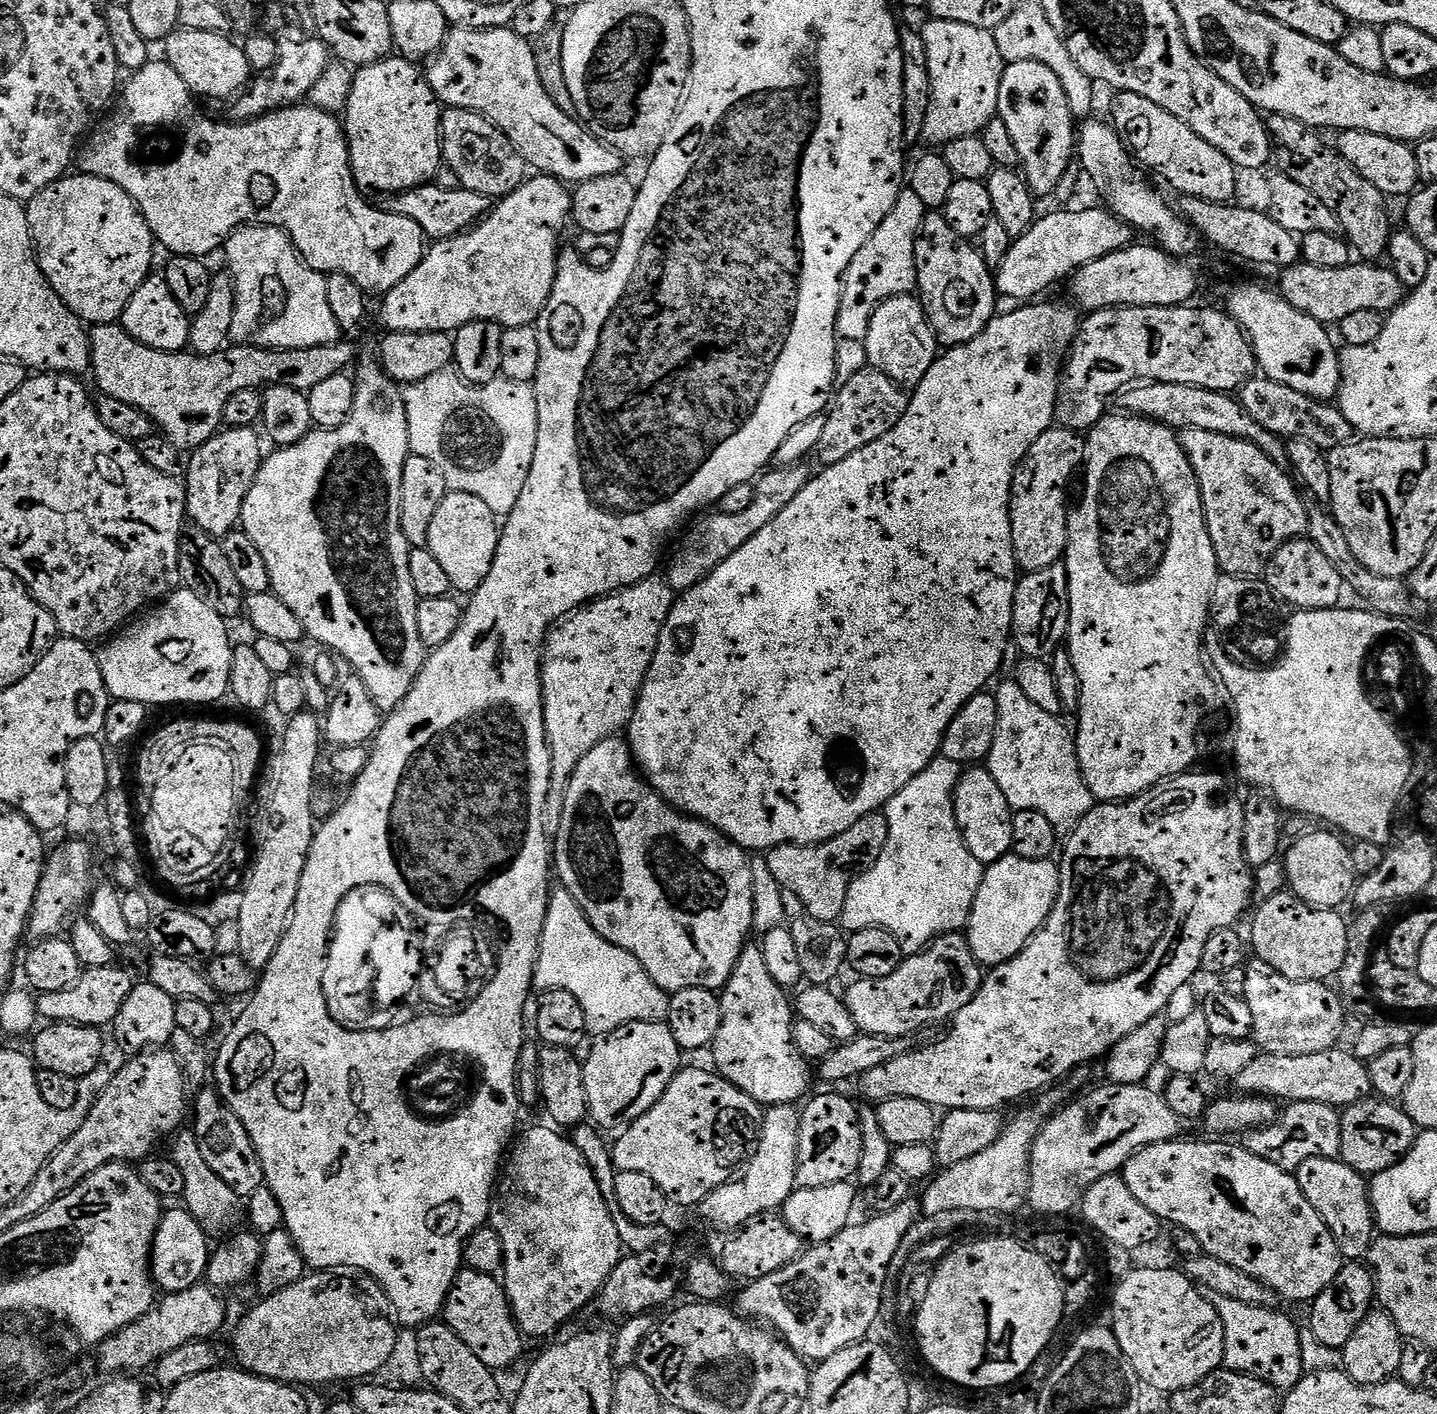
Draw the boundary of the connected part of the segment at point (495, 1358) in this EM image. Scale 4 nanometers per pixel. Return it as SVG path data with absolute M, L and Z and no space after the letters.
M469 1266L461 1270L448 1291L442 1316L458 1338L493 1369L504 1368L519 1358L522 1332L508 1305L503 1283L493 1273L478 1272Z

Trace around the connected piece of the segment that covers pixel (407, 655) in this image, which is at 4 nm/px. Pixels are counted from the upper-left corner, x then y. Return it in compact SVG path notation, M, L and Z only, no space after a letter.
M361 355L358 360L360 373L355 373L356 393L352 413L346 422L337 428L313 427L310 432L293 445L277 447L273 456L263 457L258 474L252 480L250 490L244 499L240 524L242 531L258 546L262 558L266 558L266 570L270 581L271 591L276 597L300 619L305 633L318 645L331 650L336 656L345 656L355 675L360 677L372 700L381 713L393 713L403 699L406 700L412 691L419 672L423 668L426 657L426 647L419 637L418 610L419 603L414 582L410 582L410 545L406 534L402 534L402 518L400 517L400 503L402 502L402 466L406 466L406 458L410 454L408 447L408 423L406 422L406 402L404 393L398 387L397 381L390 379L387 372L378 363L377 357Z

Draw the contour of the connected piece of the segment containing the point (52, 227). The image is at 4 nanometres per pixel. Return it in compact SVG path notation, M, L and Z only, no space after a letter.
M79 174L80 176L65 175L63 178L55 180L50 186L46 186L32 200L27 201L26 211L28 213L28 225L32 231L32 243L36 250L36 258L40 262L40 268L44 276L50 282L50 286L66 302L66 306L71 308L77 316L88 322L116 322L124 315L124 307L134 298L134 290L142 286L142 282L153 271L152 268L152 243L154 237L152 231L148 229L148 223L144 221L144 215L136 207L136 203L118 186L113 180L107 180L101 176L91 174Z

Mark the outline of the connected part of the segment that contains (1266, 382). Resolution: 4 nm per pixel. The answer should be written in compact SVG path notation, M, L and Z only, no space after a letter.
M1263 374L1245 379L1243 388L1242 403L1246 414L1250 414L1250 418L1254 418L1258 426L1270 430L1275 436L1305 440L1320 450L1331 450L1336 445L1347 444L1353 439L1354 433L1350 422L1341 414L1335 403L1298 394L1298 390L1290 390L1290 386L1282 386L1282 382L1274 382Z

